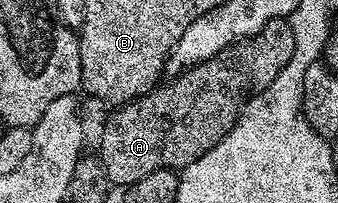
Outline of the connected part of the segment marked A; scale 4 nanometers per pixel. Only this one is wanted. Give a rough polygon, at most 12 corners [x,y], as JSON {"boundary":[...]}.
{"boundary":[[273,20],[115,107],[111,185],[208,154],[288,66]]}

